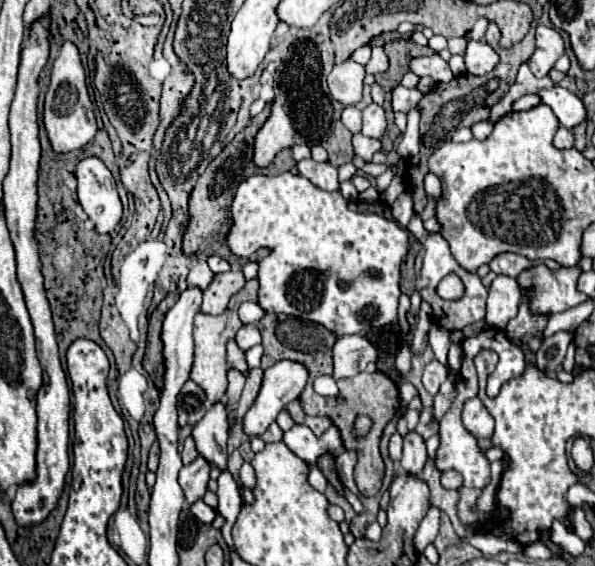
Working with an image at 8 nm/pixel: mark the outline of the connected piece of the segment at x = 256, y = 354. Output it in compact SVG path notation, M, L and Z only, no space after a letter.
M258 344L258 346L254 346L254 348L250 348L246 352L246 364L248 364L248 368L250 370L258 368L260 366L260 358L262 358L262 344Z

